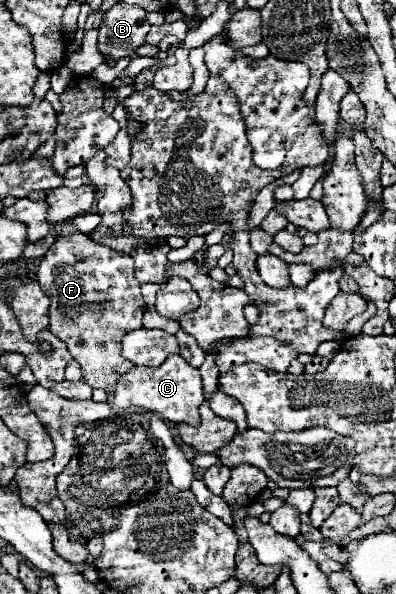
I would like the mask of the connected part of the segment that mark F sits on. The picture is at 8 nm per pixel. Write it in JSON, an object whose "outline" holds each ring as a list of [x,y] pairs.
{"outline":[[[62,223],[60,237],[46,251],[36,273],[38,283],[50,297],[50,331],[80,363],[82,379],[92,389],[110,389],[134,367],[120,353],[122,337],[142,327],[144,299],[134,271],[130,255],[102,247],[72,223]]]}

